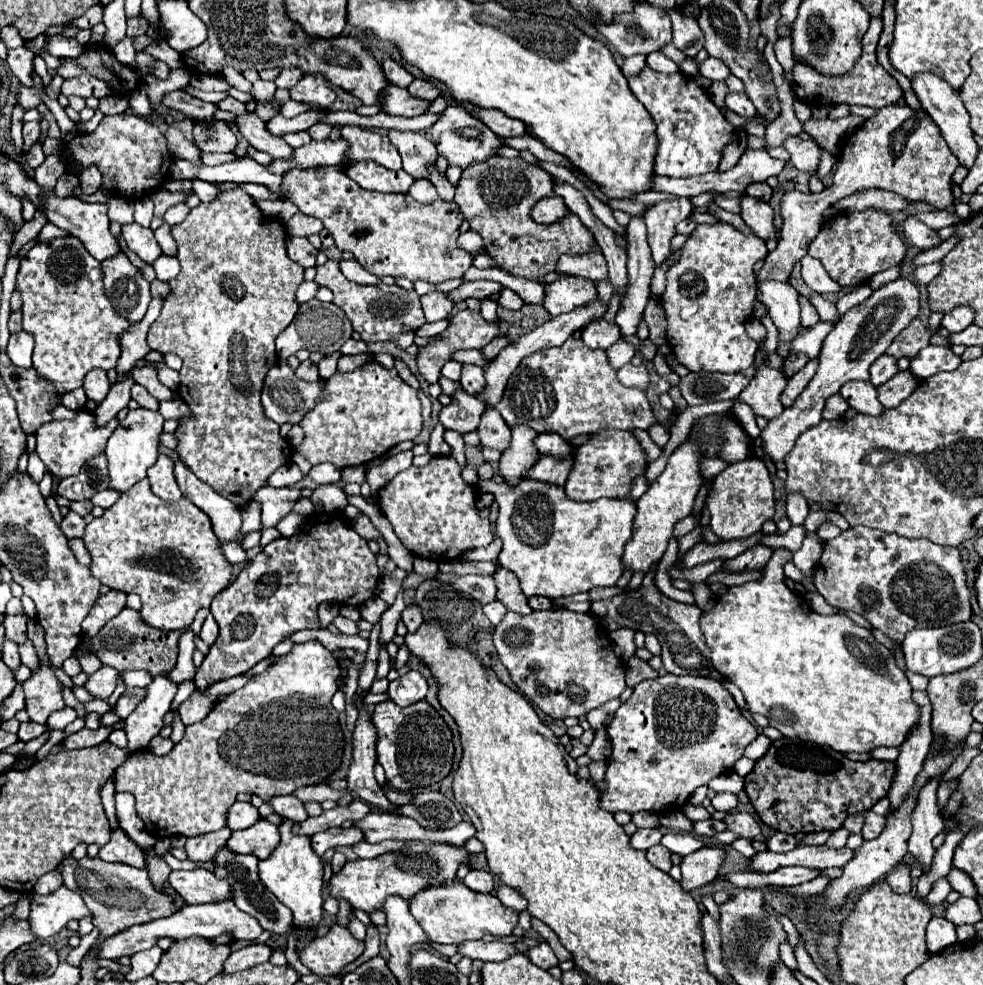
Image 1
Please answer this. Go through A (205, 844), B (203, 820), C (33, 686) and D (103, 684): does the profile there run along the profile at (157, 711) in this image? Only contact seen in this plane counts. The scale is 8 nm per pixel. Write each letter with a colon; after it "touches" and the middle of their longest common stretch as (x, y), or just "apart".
A: apart
B: touches (138, 749)
C: apart
D: apart

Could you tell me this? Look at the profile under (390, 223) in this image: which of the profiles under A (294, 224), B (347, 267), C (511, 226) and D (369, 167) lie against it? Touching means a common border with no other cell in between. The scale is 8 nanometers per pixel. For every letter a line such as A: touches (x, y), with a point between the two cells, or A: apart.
A: touches (313, 217)
B: touches (365, 268)
C: touches (458, 209)
D: touches (370, 190)

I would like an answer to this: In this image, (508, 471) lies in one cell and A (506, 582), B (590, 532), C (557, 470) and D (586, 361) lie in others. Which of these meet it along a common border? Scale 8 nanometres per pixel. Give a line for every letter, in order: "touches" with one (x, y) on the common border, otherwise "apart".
A: apart
B: touches (513, 486)
C: touches (531, 466)
D: touches (528, 426)

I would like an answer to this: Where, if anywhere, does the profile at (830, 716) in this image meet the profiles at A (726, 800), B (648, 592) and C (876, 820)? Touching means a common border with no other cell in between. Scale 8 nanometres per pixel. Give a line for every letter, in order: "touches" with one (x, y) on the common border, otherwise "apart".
A: apart
B: touches (704, 641)
C: apart

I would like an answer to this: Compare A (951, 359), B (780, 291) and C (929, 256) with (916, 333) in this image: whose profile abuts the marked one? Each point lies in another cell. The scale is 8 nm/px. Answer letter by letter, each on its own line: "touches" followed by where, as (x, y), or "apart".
A: touches (920, 350)
B: apart
C: apart

